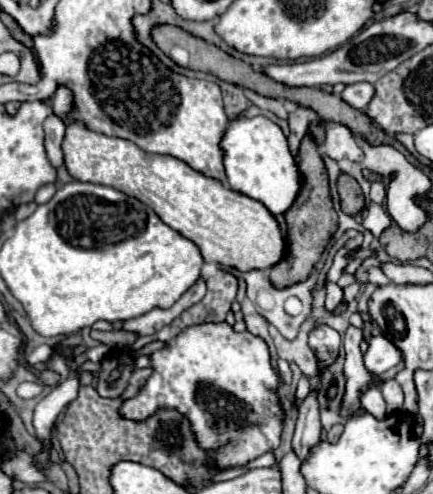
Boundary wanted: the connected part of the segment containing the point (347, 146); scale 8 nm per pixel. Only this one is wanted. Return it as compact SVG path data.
M328 122L326 124L326 142L324 142L328 156L334 160L352 160L352 162L360 162L364 158L362 148L358 146L358 142L354 140L352 130L348 130L346 126L340 126L336 122Z

